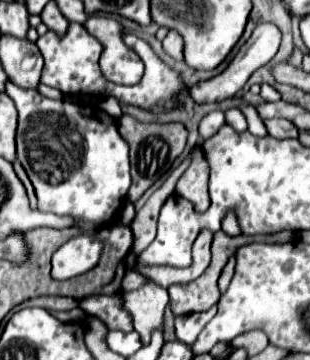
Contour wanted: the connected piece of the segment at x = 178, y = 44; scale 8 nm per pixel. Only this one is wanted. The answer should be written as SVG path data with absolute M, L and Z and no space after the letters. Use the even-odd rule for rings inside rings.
M169 30L169 34L163 38L163 48L175 60L183 60L183 36L177 30Z

